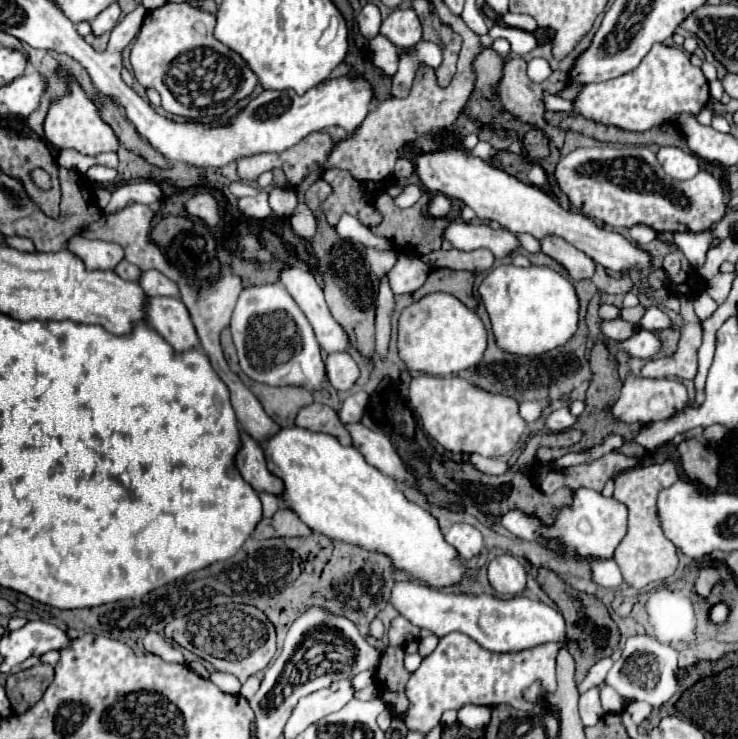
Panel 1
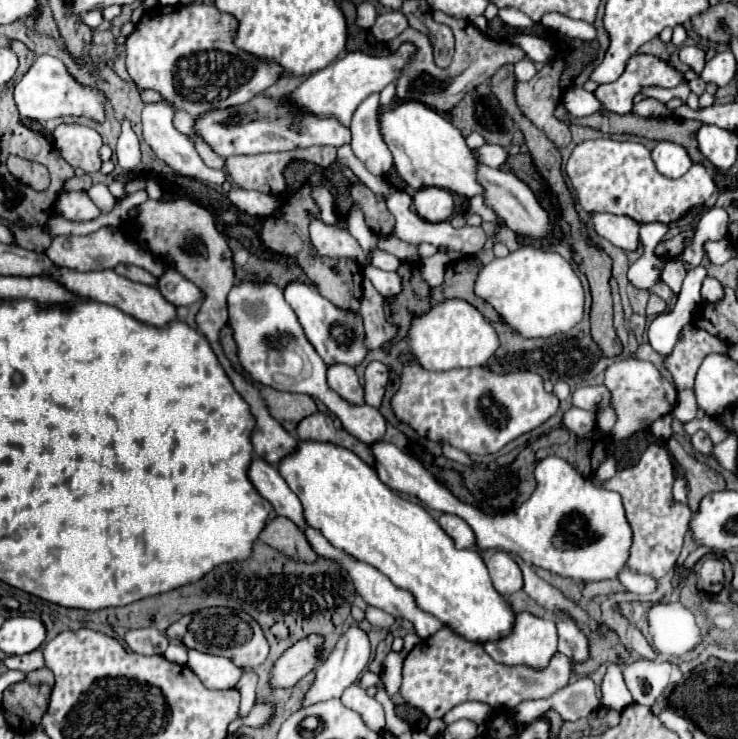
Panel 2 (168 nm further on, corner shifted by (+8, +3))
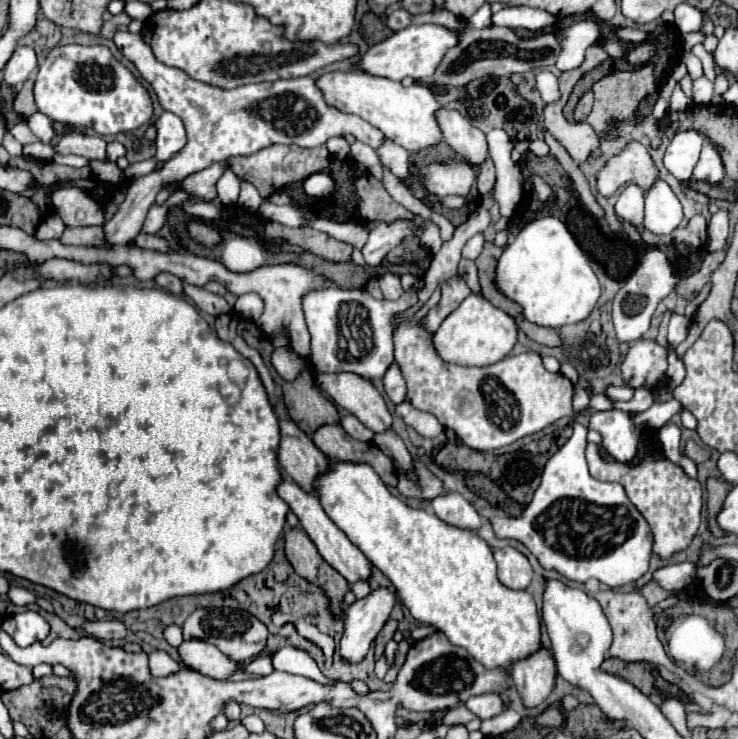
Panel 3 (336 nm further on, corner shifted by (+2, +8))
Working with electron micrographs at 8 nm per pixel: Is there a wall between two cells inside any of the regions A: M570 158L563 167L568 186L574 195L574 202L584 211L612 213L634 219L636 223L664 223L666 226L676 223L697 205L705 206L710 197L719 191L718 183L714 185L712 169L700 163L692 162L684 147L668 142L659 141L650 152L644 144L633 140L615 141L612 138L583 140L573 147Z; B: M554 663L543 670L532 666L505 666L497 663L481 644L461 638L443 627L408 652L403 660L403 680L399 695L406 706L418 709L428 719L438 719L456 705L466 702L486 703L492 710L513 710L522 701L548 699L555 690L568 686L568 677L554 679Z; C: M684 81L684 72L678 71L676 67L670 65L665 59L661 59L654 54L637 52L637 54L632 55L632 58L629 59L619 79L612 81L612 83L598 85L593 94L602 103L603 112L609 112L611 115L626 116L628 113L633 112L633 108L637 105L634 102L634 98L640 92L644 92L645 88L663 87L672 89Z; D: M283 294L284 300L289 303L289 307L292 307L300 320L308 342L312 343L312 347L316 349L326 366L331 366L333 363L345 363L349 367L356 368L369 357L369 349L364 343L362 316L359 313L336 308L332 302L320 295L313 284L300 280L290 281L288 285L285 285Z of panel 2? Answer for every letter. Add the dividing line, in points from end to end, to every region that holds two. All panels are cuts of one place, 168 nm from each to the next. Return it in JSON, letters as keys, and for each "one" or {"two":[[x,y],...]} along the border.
{"A":{"two":[[651,152],[651,160],[655,168],[670,178],[682,176],[693,162]]},"B":"one","C":"one","D":"one"}

